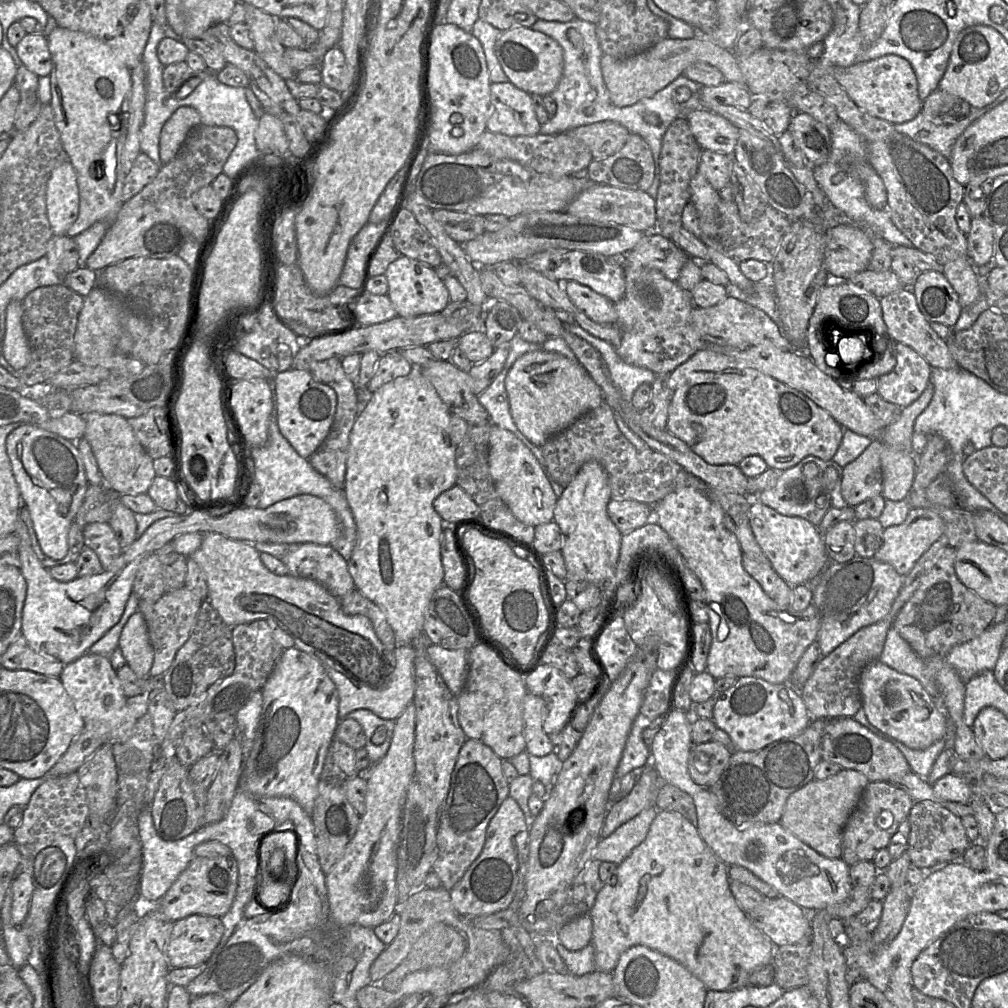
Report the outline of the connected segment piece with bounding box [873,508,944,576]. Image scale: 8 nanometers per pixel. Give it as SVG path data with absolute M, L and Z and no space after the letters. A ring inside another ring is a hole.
M911 508L902 524L884 529L882 545L873 558L890 564L900 575L906 576L931 545L942 537L944 522L936 512L930 509Z

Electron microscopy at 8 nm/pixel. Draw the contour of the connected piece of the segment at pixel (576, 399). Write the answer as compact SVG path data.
M543 349L521 356L510 368L505 387L514 423L539 447L604 402L601 388L577 360Z

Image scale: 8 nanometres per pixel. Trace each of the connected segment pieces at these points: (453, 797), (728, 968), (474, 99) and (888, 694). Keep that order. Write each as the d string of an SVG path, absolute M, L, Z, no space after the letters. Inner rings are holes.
M466 739L452 771L447 797L440 807L436 858L431 871L439 877L441 887L450 891L481 853L488 824L508 796L509 783L503 774L502 759L482 742Z
M667 810L658 811L645 840L635 847L631 854L617 866L611 883L605 883L603 885L597 894L594 906L589 910L589 915L593 923L591 943L595 948L594 962L596 970L612 973L623 952L633 946L642 945L666 955L682 964L694 976L696 976L708 990L731 991L748 986L749 976L756 968L772 963L775 946L763 932L752 924L746 913L741 910L731 893L729 881L728 865L724 863L706 844L700 836L697 827L692 822L679 812ZM645 875L649 876L649 879L645 884L646 895L643 900L639 902L638 889L642 885L641 880Z
M439 23L430 45L429 89L433 103L433 125L428 153L460 155L474 149L492 113L490 78L483 48L471 33L455 24Z
M876 660L863 669L859 688L868 721L907 747L926 749L947 736L948 715L935 706L934 698L917 679Z

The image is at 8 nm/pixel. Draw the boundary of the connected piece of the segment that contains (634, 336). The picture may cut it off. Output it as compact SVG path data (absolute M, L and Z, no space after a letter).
M625 257L619 259L624 268L626 288L624 297L615 303L616 325L621 332L621 341L616 346L616 352L626 363L649 369L655 374L670 374L706 344L700 337L698 329L691 323L691 312L695 307L691 293L682 289L676 281L666 278L658 270L631 265Z

